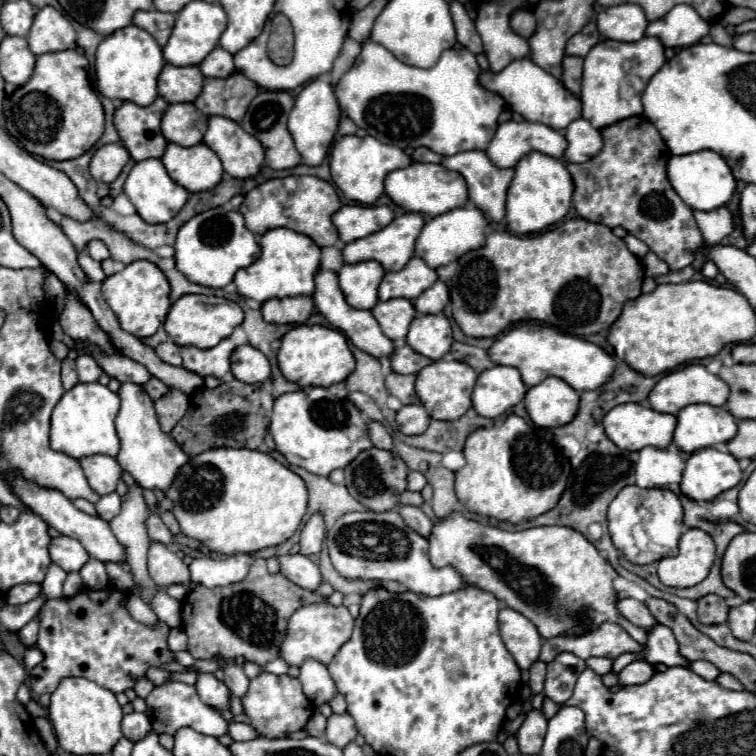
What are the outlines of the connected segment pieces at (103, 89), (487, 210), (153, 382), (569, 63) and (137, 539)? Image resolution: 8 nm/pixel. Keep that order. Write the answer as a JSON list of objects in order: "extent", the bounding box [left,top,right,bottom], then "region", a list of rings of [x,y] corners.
[{"extent":[96,25,164,107],"region":[[[128,25],[124,29],[108,35],[96,49],[96,81],[98,91],[108,99],[132,101],[136,105],[146,107],[152,99],[158,97],[156,79],[164,67],[164,57],[160,45],[152,39],[150,33],[136,25]]]},{"extent":[412,147,512,223],"region":[[[418,147],[414,149],[412,153],[412,159],[414,161],[424,161],[424,163],[440,163],[444,165],[446,169],[452,169],[452,171],[458,171],[466,183],[468,183],[468,197],[470,201],[492,221],[492,223],[500,223],[504,219],[504,199],[506,199],[506,189],[508,189],[508,183],[512,181],[512,169],[500,169],[496,165],[490,163],[488,155],[484,151],[460,151],[456,155],[450,155],[450,157],[444,157],[444,155],[438,155],[426,147]]]},{"extent":[144,377,170,401],"region":[[[152,377],[146,385],[144,385],[144,389],[146,389],[146,393],[150,395],[150,399],[152,401],[156,401],[156,399],[160,399],[160,397],[164,397],[168,391],[170,391],[170,387],[168,385],[164,385],[160,379],[156,379],[156,377]]]},{"extent":[562,57,584,97],"region":[[[564,57],[564,63],[562,63],[562,69],[564,69],[562,83],[564,83],[564,87],[566,87],[572,95],[576,95],[576,97],[580,97],[582,63],[584,63],[582,57]]]},{"extent":[110,487,158,603],"region":[[[134,487],[128,491],[126,497],[122,497],[122,511],[110,521],[110,527],[120,543],[124,543],[128,551],[128,565],[134,573],[134,579],[146,587],[142,593],[142,599],[148,603],[150,595],[158,589],[156,583],[152,583],[148,571],[146,571],[146,555],[150,547],[148,533],[144,531],[144,519],[148,519],[150,511],[142,497],[142,487]]]}]

